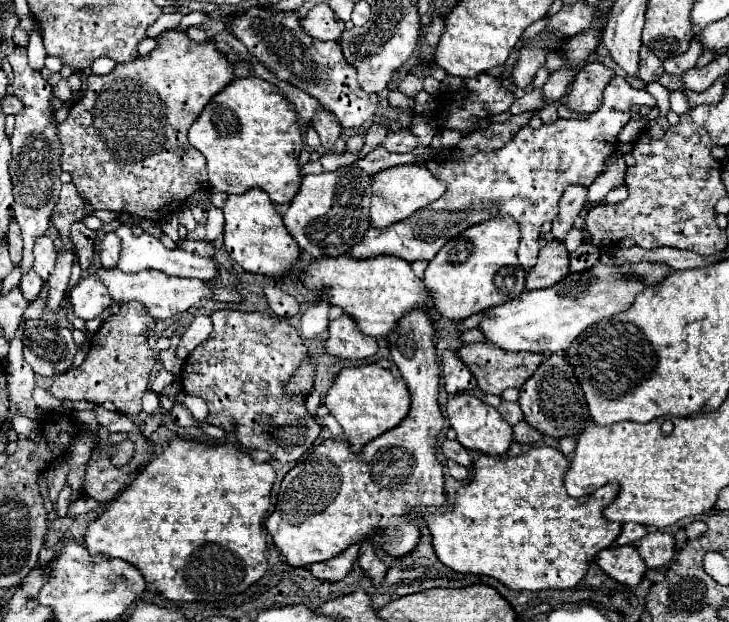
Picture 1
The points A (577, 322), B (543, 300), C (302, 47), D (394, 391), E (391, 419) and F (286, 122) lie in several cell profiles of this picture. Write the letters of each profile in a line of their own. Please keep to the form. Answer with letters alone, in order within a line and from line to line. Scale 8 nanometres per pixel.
A B
C
D E
F

